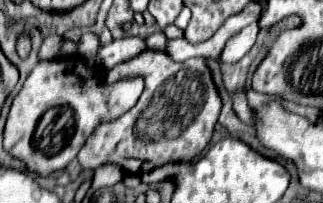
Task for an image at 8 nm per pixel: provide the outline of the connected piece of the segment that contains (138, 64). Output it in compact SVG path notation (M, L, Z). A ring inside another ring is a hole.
M144 50L138 56L106 70L104 76L106 84L128 76L142 76L144 92L134 108L116 120L100 124L90 134L84 148L78 152L82 168L96 170L102 164L118 164L126 174L146 174L168 162L192 162L210 144L222 110L222 98L212 80L206 58L174 62L166 52Z

